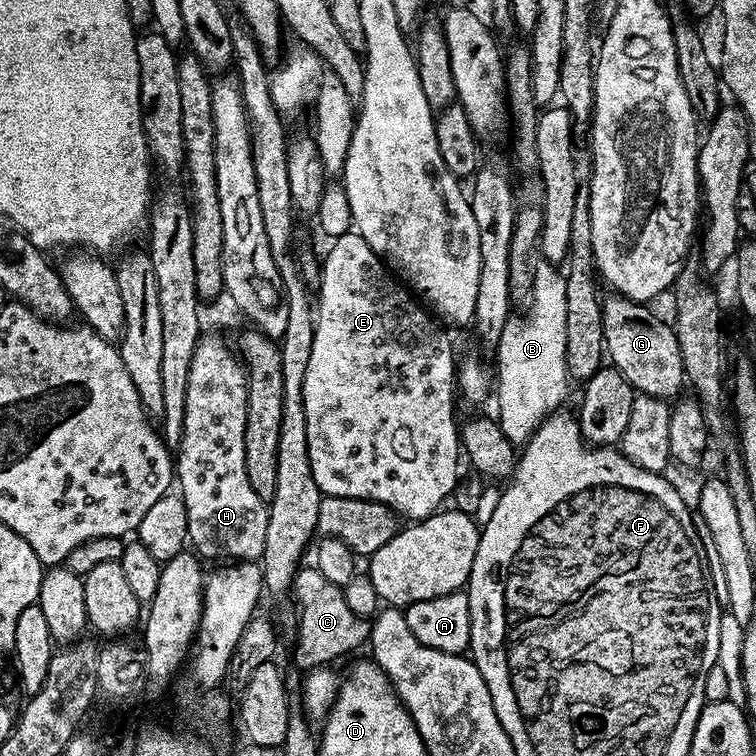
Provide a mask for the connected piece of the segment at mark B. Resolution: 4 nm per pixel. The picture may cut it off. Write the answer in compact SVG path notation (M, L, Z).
M540 260L533 267L534 294L528 304L526 315L518 324L510 322L503 327L502 337L496 344L496 385L494 394L497 395L496 413L500 429L513 444L520 446L527 443L529 437L540 427L541 422L557 411L566 396L561 390L568 383L568 370L566 366L566 279L559 269L545 260Z

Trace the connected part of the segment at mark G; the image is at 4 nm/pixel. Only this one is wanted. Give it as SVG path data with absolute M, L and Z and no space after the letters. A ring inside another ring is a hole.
M608 294L603 297L602 305L604 346L611 367L617 368L622 378L626 378L641 396L667 401L679 397L685 391L686 379L673 325L667 319L659 320L647 303L628 300L625 296Z

